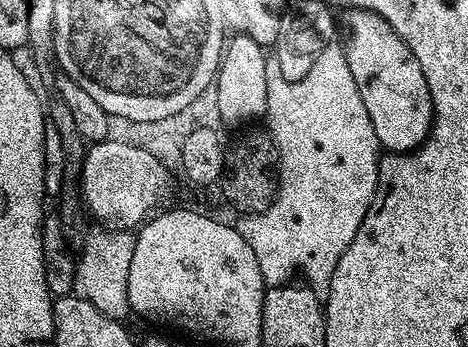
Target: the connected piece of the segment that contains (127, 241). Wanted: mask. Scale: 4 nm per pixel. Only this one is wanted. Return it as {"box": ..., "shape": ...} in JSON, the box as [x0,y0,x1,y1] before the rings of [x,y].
{"box":[73,228,135,320],"shape":[[[93,228],[79,251],[73,294],[97,305],[108,318],[125,320],[130,317],[127,300],[127,272],[131,272],[131,255],[135,253],[135,237],[128,230]]]}

